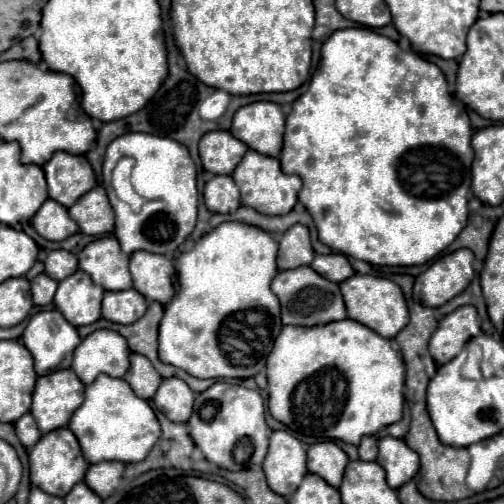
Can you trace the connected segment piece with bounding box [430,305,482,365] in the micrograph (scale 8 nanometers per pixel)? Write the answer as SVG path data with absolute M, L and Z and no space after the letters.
M472 305L458 307L446 315L430 339L430 355L436 363L444 365L454 359L468 339L480 335L480 317Z

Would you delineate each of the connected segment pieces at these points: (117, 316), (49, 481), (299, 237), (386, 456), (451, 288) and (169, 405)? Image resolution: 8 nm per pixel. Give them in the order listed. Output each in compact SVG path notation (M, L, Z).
M106 291L102 299L102 317L112 323L130 325L144 315L148 309L148 301L136 291Z
M68 427L44 433L40 437L40 441L28 451L28 459L30 459L30 481L32 485L40 487L42 491L56 495L56 497L64 497L68 495L68 491L80 483L86 475L88 463L84 461L76 435L72 435L72 431Z
M294 225L278 241L278 259L276 259L276 265L278 265L280 271L282 269L310 265L314 255L316 253L314 253L314 249L310 245L308 227Z
M394 437L380 439L376 463L380 463L380 467L384 467L388 485L392 489L398 489L404 483L412 481L420 467L420 459L418 459L416 451L412 451L402 439L394 439Z
M458 249L434 261L422 275L416 277L414 291L428 307L440 307L462 293L474 279L474 253Z
M164 379L154 395L154 405L174 423L186 423L192 415L194 393L182 379Z

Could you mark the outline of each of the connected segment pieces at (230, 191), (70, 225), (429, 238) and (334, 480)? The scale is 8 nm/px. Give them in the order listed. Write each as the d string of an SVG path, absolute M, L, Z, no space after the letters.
M212 177L204 187L204 203L212 213L234 213L240 207L240 193L232 177Z
M46 199L36 211L32 227L48 241L64 241L66 237L78 233L76 221L68 215L68 209L54 199Z
M350 27L334 31L320 51L320 65L310 81L308 91L298 97L292 105L292 113L285 122L284 149L280 155L280 165L284 173L298 173L302 177L302 189L298 201L308 209L318 229L318 239L354 259L366 261L370 265L424 265L426 261L440 255L464 229L468 219L468 197L470 197L470 165L472 165L472 125L464 105L458 105L448 93L448 83L444 73L430 61L422 59L414 51L404 51L400 45L384 35L378 35L366 27Z
M322 441L308 447L308 473L320 475L328 485L340 487L348 455L334 443Z

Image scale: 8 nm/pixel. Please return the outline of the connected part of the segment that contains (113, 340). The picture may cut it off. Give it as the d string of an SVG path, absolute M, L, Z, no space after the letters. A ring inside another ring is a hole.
M100 329L90 333L74 351L72 371L82 383L92 383L100 373L122 377L130 367L130 351L124 337L116 331Z

